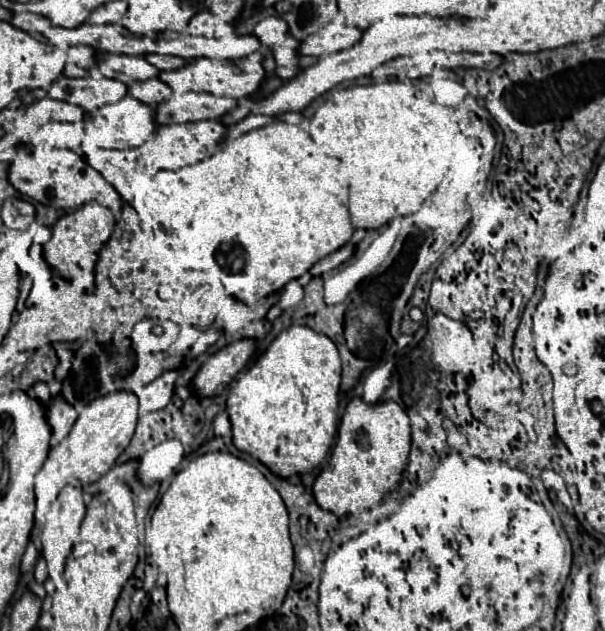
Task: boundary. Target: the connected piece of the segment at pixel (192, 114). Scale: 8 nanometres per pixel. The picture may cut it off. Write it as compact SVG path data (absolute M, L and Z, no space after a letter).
M212 93L174 95L164 105L156 107L156 123L190 123L202 119L220 119L238 105L236 99L218 97Z

